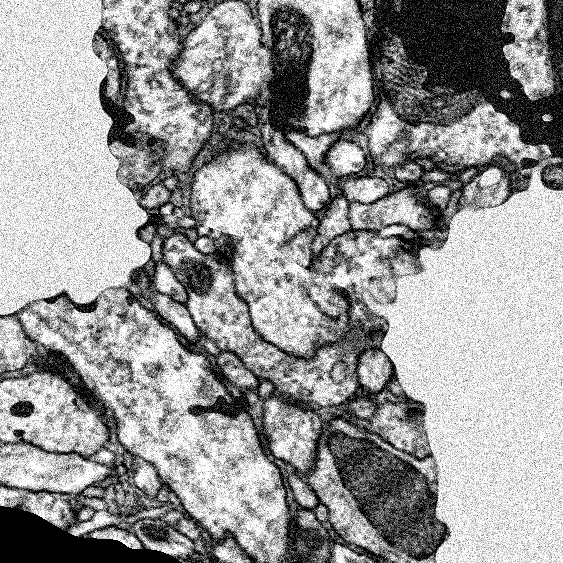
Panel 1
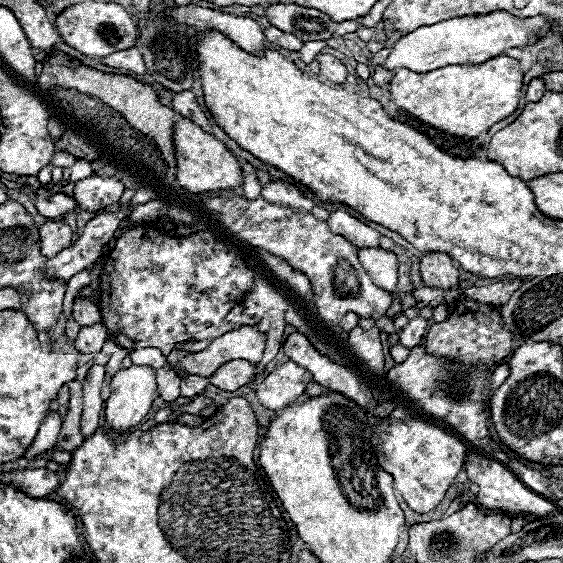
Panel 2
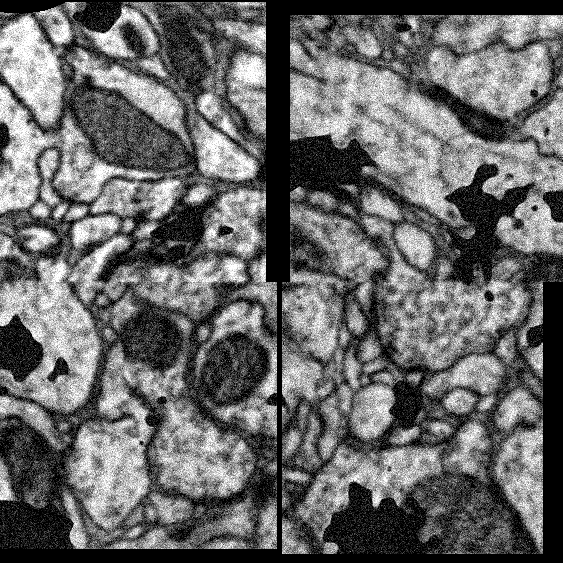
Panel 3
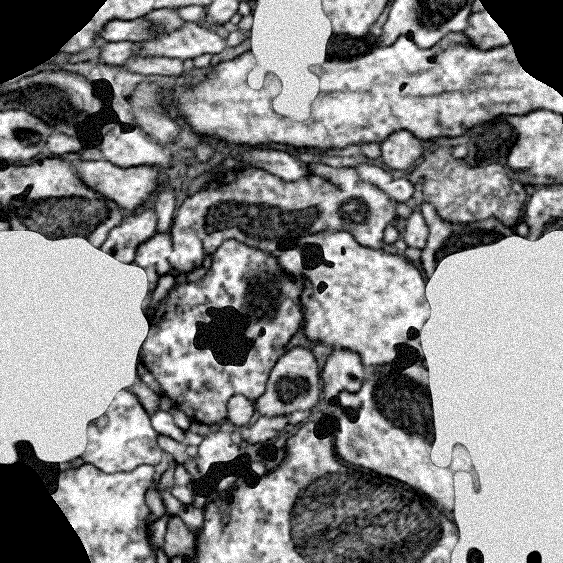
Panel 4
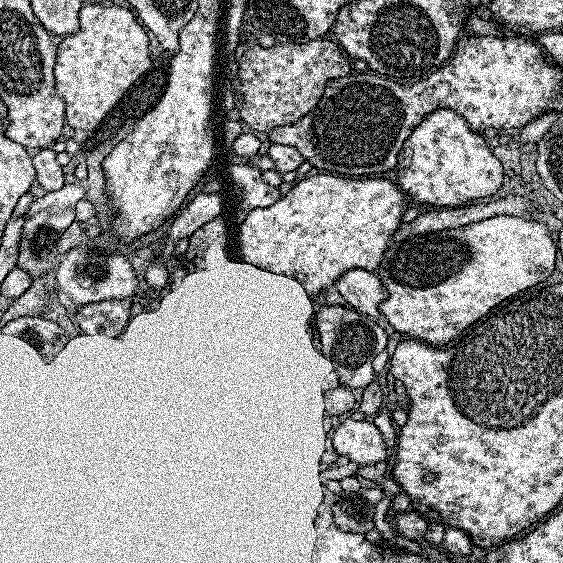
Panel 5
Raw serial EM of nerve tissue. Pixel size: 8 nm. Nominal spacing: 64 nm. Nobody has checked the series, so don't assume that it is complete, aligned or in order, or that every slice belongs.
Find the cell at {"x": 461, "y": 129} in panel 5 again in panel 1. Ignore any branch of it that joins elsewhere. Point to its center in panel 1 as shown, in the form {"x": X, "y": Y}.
{"x": 222, "y": 63}

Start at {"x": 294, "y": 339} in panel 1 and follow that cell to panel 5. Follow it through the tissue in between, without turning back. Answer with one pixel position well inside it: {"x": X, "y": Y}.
{"x": 326, "y": 224}

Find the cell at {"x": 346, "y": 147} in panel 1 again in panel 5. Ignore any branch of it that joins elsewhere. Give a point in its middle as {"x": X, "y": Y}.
{"x": 361, "y": 287}

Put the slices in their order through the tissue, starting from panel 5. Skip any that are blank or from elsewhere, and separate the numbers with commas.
5, 4, 3, 2, 1

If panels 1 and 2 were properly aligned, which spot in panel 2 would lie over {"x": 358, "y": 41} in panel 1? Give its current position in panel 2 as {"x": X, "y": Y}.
{"x": 293, "y": 515}

